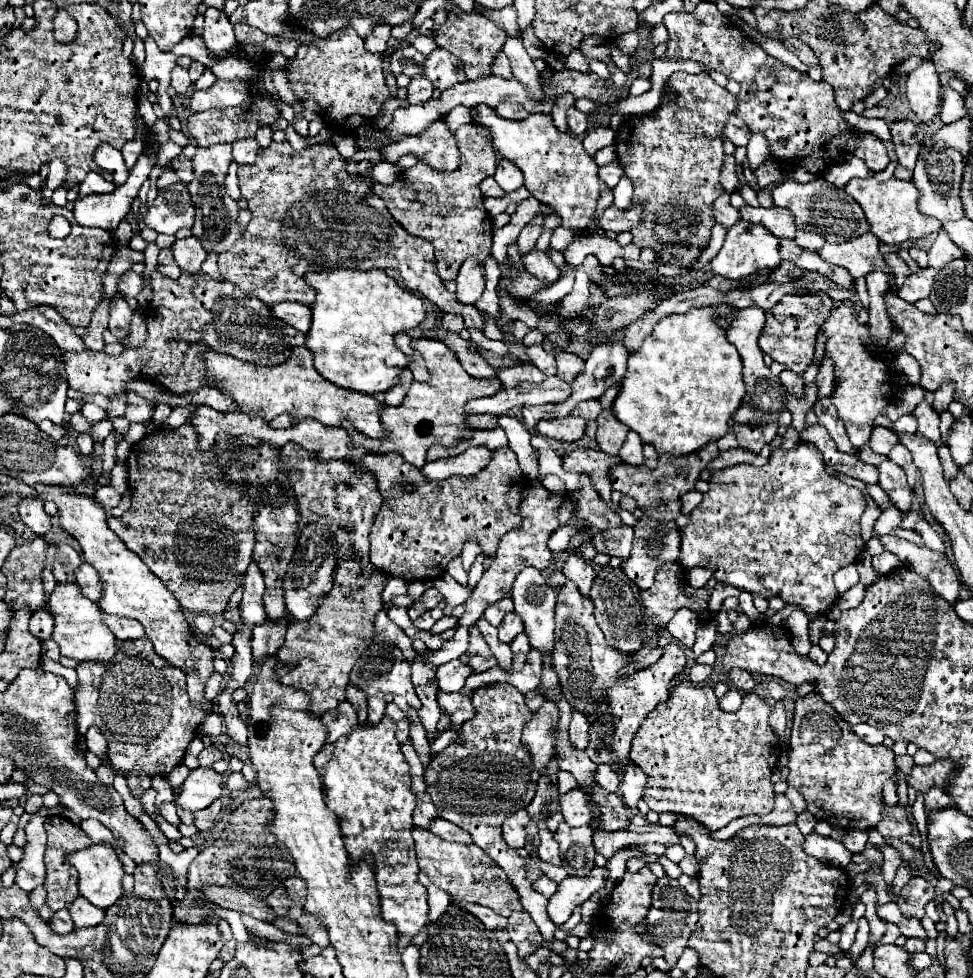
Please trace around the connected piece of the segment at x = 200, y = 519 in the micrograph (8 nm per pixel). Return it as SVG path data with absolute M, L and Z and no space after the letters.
M188 420L180 428L174 428L174 430L170 430L170 428L156 428L156 430L152 430L142 440L132 444L132 450L130 450L130 454L126 458L126 466L128 466L128 490L130 490L130 496L132 496L132 504L130 504L130 508L120 518L108 516L108 526L174 592L174 596L180 600L180 606L190 610L190 612L210 614L210 616L224 612L232 592L244 582L244 572L246 572L246 568L248 568L248 564L252 560L252 550L254 550L254 530L252 530L252 524L254 524L254 512L258 510L258 504L254 504L252 500L246 500L242 496L242 492L240 492L242 484L234 486L234 484L226 484L226 480L222 480L222 468L226 468L226 464L230 464L230 460L236 460L246 448L250 448L250 446L240 444L240 446L234 446L234 448L226 448L222 452L216 452L216 448L200 450L200 446L198 446L198 432L196 432L194 424Z

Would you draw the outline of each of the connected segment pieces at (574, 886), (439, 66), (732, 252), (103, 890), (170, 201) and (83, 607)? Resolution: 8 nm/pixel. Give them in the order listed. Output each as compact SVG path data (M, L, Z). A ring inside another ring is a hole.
M594 866L592 872L584 878L576 878L576 876L564 878L558 886L558 892L548 902L548 914L554 920L554 924L562 926L570 918L572 910L578 904L586 902L594 892L604 888L606 882L608 882L606 866Z
M436 48L432 54L426 56L426 60L422 64L418 62L402 62L402 72L412 76L426 76L434 88L438 88L440 92L452 88L458 82L466 82L466 74L464 74L464 66L462 62L446 52L444 48Z
M740 220L732 230L728 230L724 246L720 248L716 258L710 262L710 266L714 274L720 274L730 280L740 280L764 268L776 268L780 262L782 262L782 256L778 252L778 238L770 236L770 232L762 228L760 224L750 224L750 222Z
M94 844L70 856L78 870L80 894L98 908L110 908L122 896L122 876L126 874L116 850L110 844Z
M178 182L164 190L158 190L158 196L148 208L144 222L160 234L176 234L180 228L192 228L194 206L186 184Z
M56 584L54 592L50 594L48 606L54 614L54 634L52 638L60 646L60 654L74 658L78 662L108 662L118 652L118 640L110 632L110 628L102 622L102 610L96 602L86 600L82 592L78 592L78 584Z

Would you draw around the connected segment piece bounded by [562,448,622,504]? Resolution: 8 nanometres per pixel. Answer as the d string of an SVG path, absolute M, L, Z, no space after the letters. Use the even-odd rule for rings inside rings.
M576 448L572 452L568 452L566 456L562 456L564 460L564 468L568 472L586 472L592 476L594 488L598 490L598 494L604 498L606 504L610 504L610 494L612 494L612 484L610 484L610 468L614 464L620 464L622 460L618 460L618 456L608 456L600 450L592 450L592 448Z

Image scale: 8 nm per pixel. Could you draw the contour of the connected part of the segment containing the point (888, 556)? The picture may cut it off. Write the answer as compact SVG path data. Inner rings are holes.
M882 552L882 554L874 556L872 558L872 564L874 564L874 568L880 574L890 574L890 572L894 572L894 568L900 568L902 566L900 560L898 560L898 556L892 554L892 552Z

